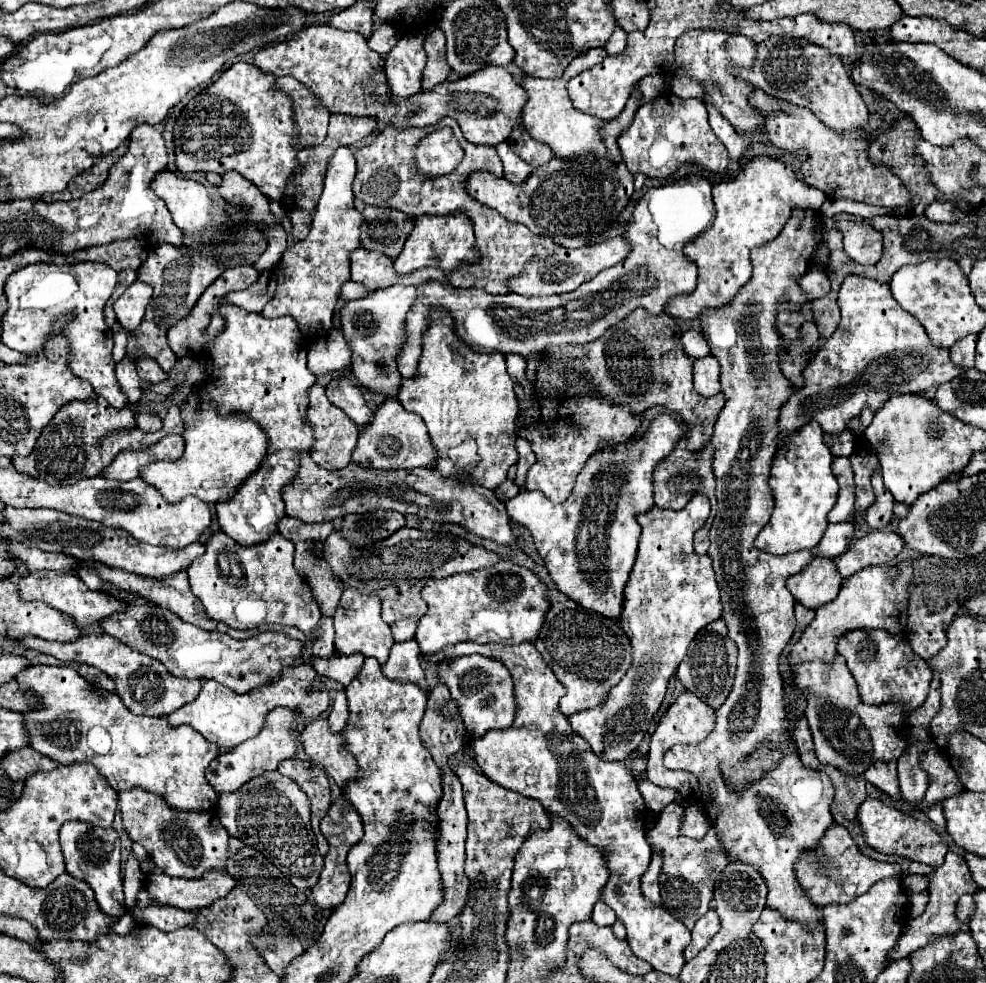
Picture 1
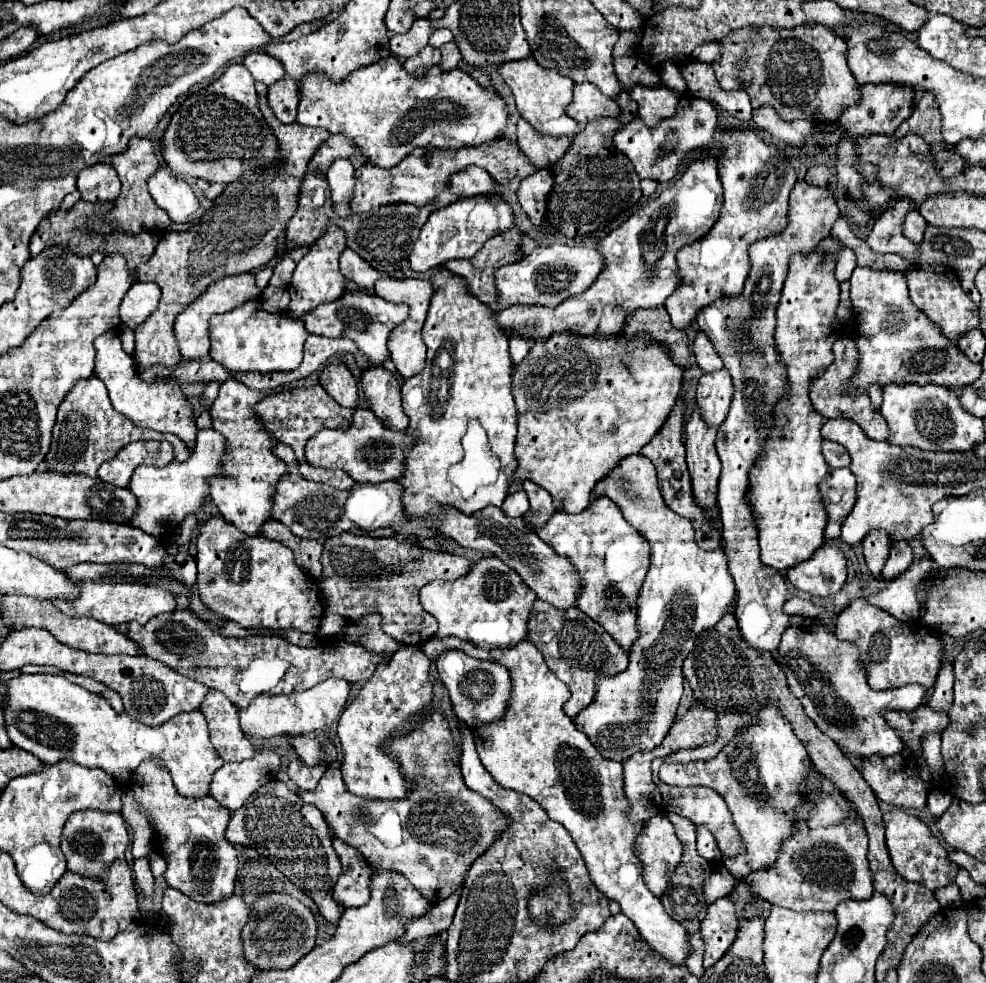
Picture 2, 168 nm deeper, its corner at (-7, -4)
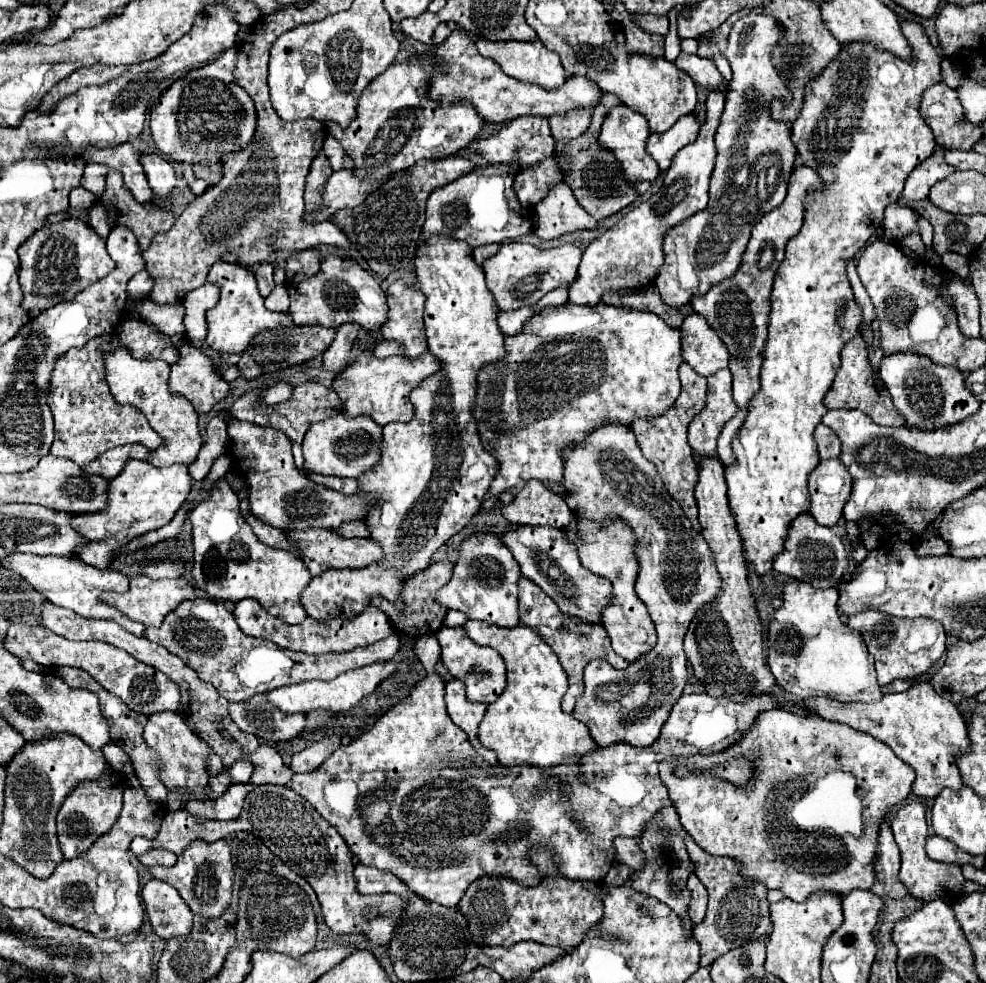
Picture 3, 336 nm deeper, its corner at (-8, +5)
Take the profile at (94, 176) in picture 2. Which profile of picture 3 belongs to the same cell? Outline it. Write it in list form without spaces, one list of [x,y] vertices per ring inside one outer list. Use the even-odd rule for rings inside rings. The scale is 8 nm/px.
[[[87,164],[83,178],[81,178],[81,186],[87,188],[89,192],[93,192],[97,198],[105,192],[105,176],[107,176],[109,168],[103,164]]]

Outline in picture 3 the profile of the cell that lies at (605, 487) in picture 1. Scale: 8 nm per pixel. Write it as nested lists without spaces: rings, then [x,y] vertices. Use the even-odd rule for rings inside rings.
[[[575,516],[571,526],[565,530],[567,538],[577,546],[581,564],[591,570],[593,574],[605,576],[613,584],[613,600],[607,610],[603,610],[603,628],[607,630],[613,650],[623,656],[627,662],[635,662],[641,656],[645,656],[657,642],[655,626],[647,614],[647,608],[635,594],[635,578],[639,570],[639,562],[635,558],[635,538],[631,534],[631,528],[621,522],[619,518],[607,518],[607,522],[599,528],[599,524]]]

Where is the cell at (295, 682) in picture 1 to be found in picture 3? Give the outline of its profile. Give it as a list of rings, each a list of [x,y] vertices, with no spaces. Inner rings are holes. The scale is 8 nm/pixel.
[[[379,662],[379,664],[359,668],[359,670],[349,670],[349,672],[341,674],[339,678],[329,680],[329,682],[311,680],[311,682],[301,682],[301,684],[293,684],[293,686],[281,686],[281,688],[267,692],[267,698],[269,698],[271,704],[279,706],[279,710],[283,710],[287,714],[293,714],[293,712],[307,714],[307,712],[317,710],[317,708],[325,708],[325,710],[331,710],[331,712],[347,712],[359,700],[371,696],[371,692],[395,672],[397,672],[395,662]]]

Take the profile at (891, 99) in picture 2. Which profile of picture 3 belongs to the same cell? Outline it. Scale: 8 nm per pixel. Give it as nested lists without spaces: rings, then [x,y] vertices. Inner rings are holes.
[[[905,18],[899,20],[903,36],[913,50],[911,60],[901,60],[891,52],[875,50],[871,42],[851,42],[841,46],[839,56],[805,86],[803,110],[793,124],[793,142],[799,156],[805,166],[819,174],[823,188],[807,194],[803,228],[787,242],[785,260],[775,274],[767,324],[769,334],[763,350],[761,390],[749,400],[747,418],[731,440],[735,462],[725,466],[729,506],[743,542],[745,562],[757,576],[767,574],[773,568],[773,556],[783,552],[791,520],[809,510],[807,476],[819,464],[813,430],[827,412],[823,398],[841,366],[841,350],[857,336],[863,322],[863,310],[855,302],[847,280],[847,262],[867,244],[877,226],[881,226],[883,210],[897,202],[911,170],[929,158],[937,146],[931,128],[919,114],[919,104],[923,92],[941,80],[941,58],[921,24]]]

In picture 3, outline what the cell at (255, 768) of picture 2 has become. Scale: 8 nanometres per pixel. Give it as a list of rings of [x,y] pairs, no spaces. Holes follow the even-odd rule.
[[[245,760],[235,762],[235,766],[231,766],[231,780],[233,782],[247,782],[251,778],[251,764]]]

